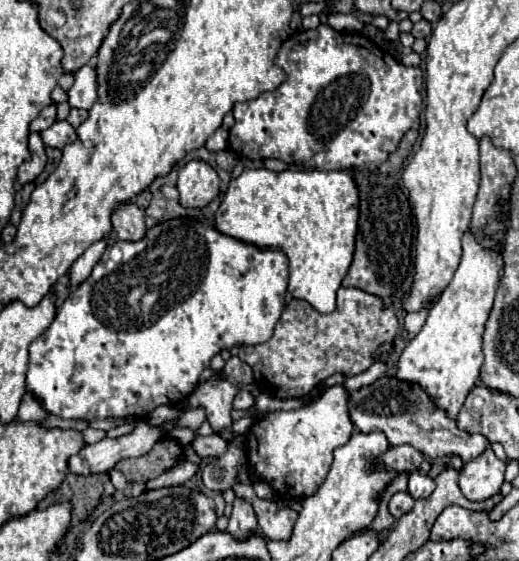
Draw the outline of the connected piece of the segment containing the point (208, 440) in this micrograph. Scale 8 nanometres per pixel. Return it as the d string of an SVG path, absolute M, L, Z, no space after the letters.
M217 434L195 436L193 442L191 442L191 448L195 450L195 454L199 458L215 458L215 456L221 456L227 450L227 442Z

